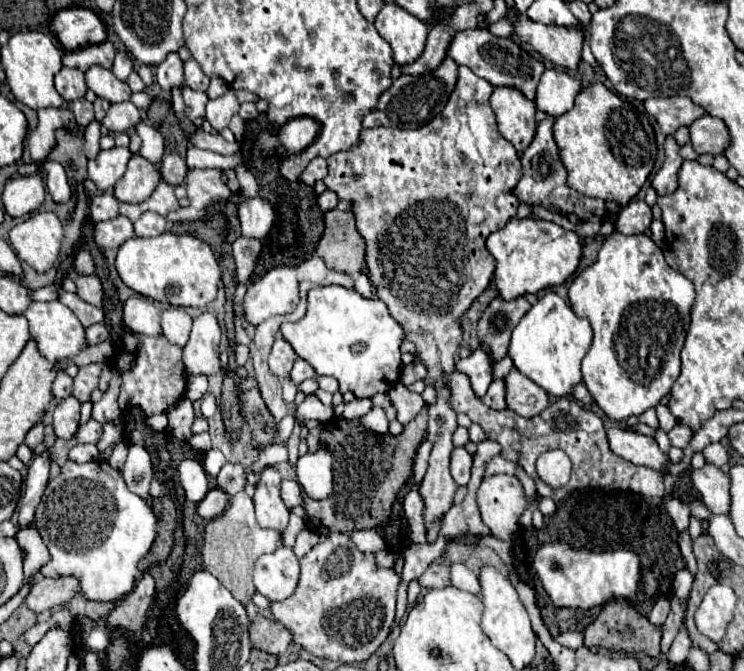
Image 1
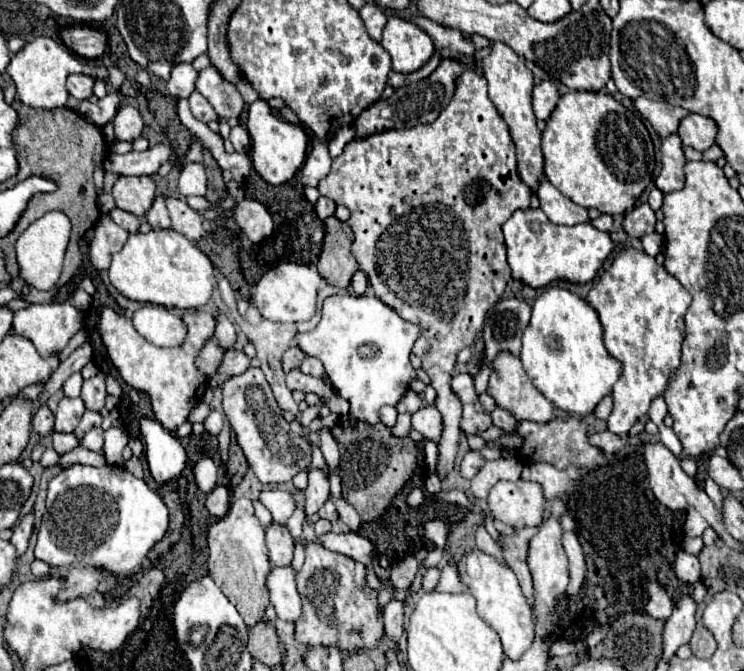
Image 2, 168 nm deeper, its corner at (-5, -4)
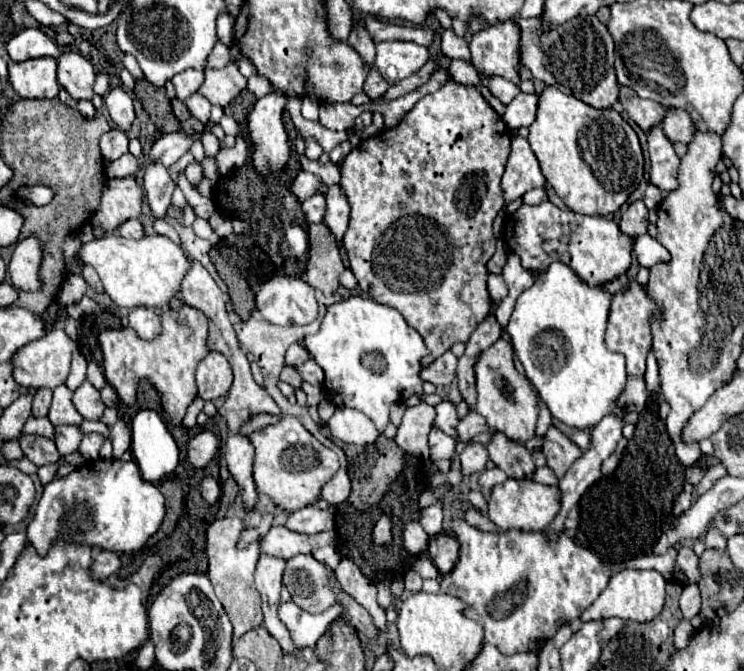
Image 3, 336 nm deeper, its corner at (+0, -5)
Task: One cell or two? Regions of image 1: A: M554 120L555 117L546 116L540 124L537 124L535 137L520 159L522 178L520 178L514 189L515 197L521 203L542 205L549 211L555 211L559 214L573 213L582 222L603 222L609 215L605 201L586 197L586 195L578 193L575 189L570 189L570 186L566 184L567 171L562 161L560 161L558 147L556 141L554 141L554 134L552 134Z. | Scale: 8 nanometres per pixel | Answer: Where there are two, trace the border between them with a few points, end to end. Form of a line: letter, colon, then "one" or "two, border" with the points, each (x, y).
A: one

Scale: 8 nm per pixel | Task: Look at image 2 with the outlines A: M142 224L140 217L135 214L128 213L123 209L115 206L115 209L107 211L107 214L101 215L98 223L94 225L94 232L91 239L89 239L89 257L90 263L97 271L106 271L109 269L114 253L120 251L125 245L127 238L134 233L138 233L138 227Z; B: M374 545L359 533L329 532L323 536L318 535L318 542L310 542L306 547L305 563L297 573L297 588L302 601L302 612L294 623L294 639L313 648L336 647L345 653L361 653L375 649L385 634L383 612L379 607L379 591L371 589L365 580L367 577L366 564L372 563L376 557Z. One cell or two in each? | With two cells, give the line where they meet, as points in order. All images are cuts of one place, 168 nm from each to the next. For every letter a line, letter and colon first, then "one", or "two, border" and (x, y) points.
A: two, border (105, 216), (108, 216), (131, 234)
B: two, border (317, 542), (331, 550), (359, 560), (365, 565)

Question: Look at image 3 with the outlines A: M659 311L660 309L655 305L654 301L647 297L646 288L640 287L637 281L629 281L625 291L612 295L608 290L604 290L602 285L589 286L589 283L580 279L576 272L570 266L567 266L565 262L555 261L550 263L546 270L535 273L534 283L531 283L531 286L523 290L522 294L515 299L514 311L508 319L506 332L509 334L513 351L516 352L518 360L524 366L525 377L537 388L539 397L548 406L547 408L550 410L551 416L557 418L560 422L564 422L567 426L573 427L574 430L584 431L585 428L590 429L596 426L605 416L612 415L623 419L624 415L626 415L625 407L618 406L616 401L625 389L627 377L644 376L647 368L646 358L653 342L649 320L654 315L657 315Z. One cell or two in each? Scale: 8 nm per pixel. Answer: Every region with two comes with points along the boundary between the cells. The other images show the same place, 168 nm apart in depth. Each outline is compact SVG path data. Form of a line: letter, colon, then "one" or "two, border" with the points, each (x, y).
A: two, border (613, 295), (604, 333), (604, 343), (611, 350), (619, 352), (624, 357), (627, 376)

